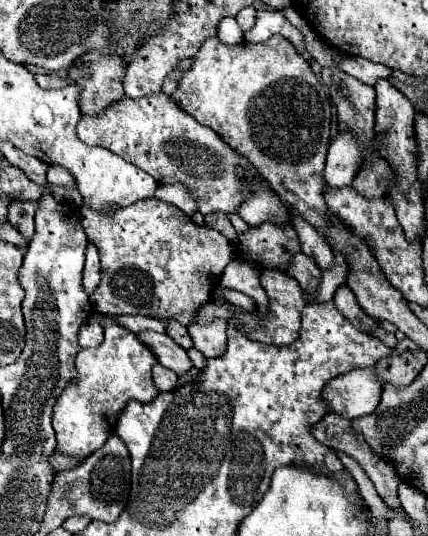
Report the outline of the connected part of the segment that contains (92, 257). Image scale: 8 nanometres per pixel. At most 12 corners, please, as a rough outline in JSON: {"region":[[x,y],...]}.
{"region":[[92,240],[86,246],[84,288],[90,294],[100,282],[100,258]]}

